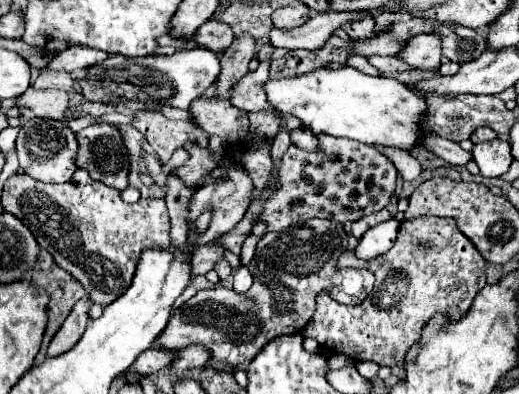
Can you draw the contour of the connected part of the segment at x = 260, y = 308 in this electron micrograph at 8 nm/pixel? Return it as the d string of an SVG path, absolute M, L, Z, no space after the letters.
M312 218L308 222L292 226L290 230L284 230L284 232L268 232L258 242L256 252L254 252L256 272L254 272L252 290L248 290L246 294L236 294L222 286L200 290L186 304L182 304L182 308L174 310L166 330L156 338L156 348L168 350L168 352L178 352L186 346L200 344L210 350L210 358L222 360L230 366L240 366L244 362L252 362L252 358L256 358L258 352L276 336L296 334L296 332L304 330L306 322L312 318L314 300L320 292L328 292L340 304L360 304L372 292L374 276L370 274L370 270L350 270L350 268L340 270L338 268L338 258L346 248L348 248L348 234L342 228L342 224L332 222L332 220Z

